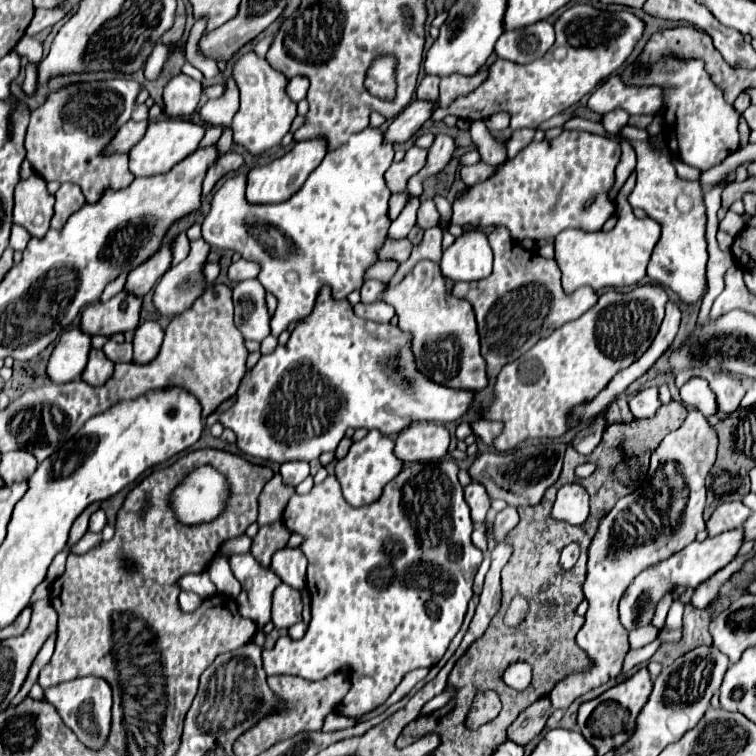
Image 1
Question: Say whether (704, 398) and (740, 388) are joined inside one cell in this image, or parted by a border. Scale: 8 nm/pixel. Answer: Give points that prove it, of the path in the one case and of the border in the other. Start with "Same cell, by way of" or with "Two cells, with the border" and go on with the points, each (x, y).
Two cells, with the border (705, 379), (709, 383), (711, 390), (716, 394), (718, 414)

